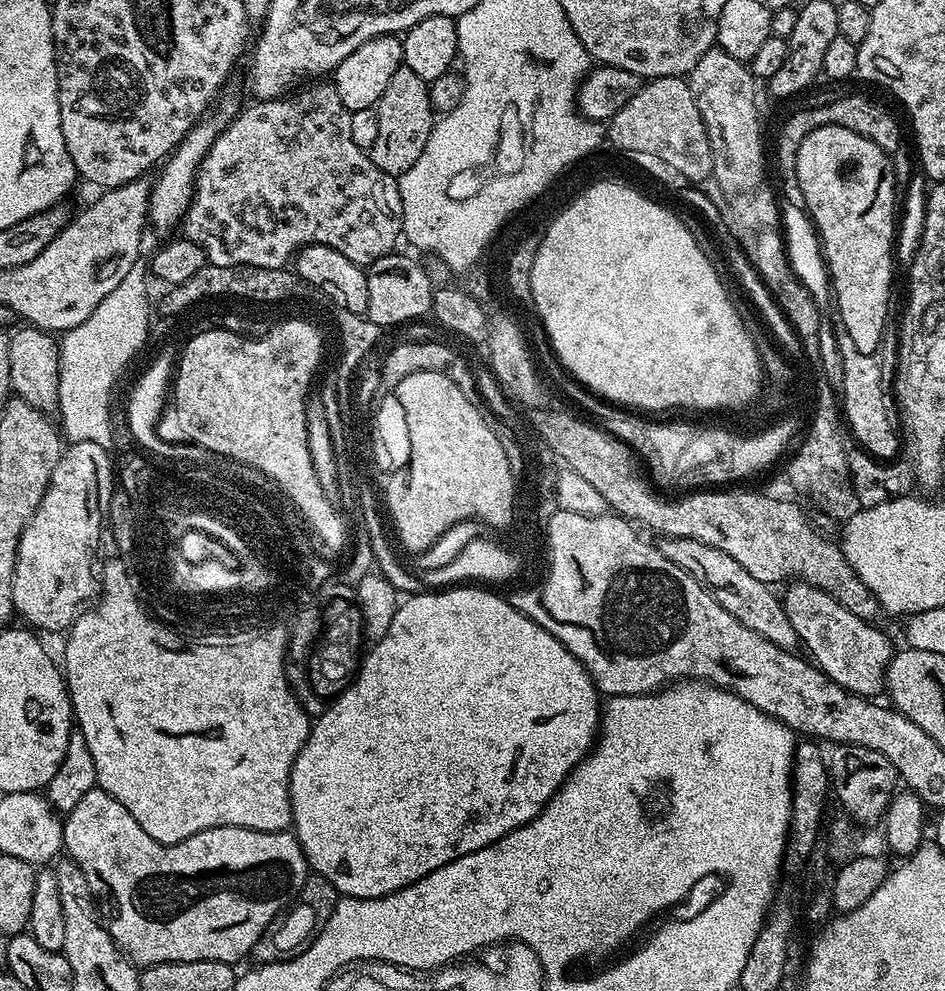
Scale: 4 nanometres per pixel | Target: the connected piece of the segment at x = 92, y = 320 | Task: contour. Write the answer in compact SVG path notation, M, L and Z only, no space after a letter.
M140 257L130 266L126 277L98 304L97 310L82 325L63 333L59 356L59 402L57 404L60 428L69 442L94 442L104 449L113 447L110 430L110 412L106 408L108 392L114 378L126 360L144 344L152 309L148 280L149 263Z

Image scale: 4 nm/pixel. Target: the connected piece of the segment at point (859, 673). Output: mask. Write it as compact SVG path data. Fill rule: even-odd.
M792 582L784 590L782 603L786 618L790 618L790 626L794 626L800 644L808 647L807 655L816 667L847 692L865 698L875 697L875 692L885 687L886 669L894 655L887 634L879 632L875 623L855 616L842 602L812 584Z

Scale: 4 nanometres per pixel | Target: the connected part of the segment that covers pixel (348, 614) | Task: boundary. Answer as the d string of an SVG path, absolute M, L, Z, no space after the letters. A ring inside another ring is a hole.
M337 597L334 602L330 602L330 606L332 608L328 608L328 616L322 618L322 626L325 626L321 631L320 639L316 647L312 649L311 658L308 659L308 677L310 678L311 688L325 700L339 696L352 682L362 654L360 644L364 642L364 619L359 605L352 598Z

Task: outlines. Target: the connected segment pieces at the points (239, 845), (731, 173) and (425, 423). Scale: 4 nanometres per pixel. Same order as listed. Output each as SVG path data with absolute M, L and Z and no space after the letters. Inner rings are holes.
M99 786L92 788L90 794L85 794L82 802L78 802L78 806L74 806L74 810L70 810L63 817L62 823L64 825L64 848L67 855L75 860L90 878L100 878L103 884L111 890L110 896L115 904L112 908L112 924L110 920L112 938L121 952L137 966L165 964L166 962L202 962L203 960L213 960L233 966L239 965L239 960L243 956L247 957L258 942L258 938L262 938L266 926L270 926L274 917L280 915L299 897L302 886L308 881L310 875L308 860L304 856L302 846L291 831L259 832L249 828L211 828L177 844L163 844L150 838L150 834L146 834L146 830L142 830L142 826L134 822L134 814L130 814L130 810L122 806L122 802L118 802L109 792L105 792Z
M714 46L702 54L698 66L689 72L687 82L692 88L694 102L698 106L698 114L702 114L702 122L706 126L708 141L712 147L712 176L724 188L730 190L754 190L765 180L764 178L764 140L760 137L760 112L756 109L756 87L758 81L752 75L751 67L745 61L726 54L726 50Z
M419 372L400 384L399 401L406 410L408 428L410 429L410 447L416 448L410 457L410 474L408 484L397 487L392 492L392 510L389 513L390 524L396 527L396 536L412 551L412 554L425 552L432 544L438 542L444 532L468 522L471 512L477 512L484 520L501 522L508 520L512 484L508 480L506 450L494 434L491 423L458 390L458 386L442 372Z

